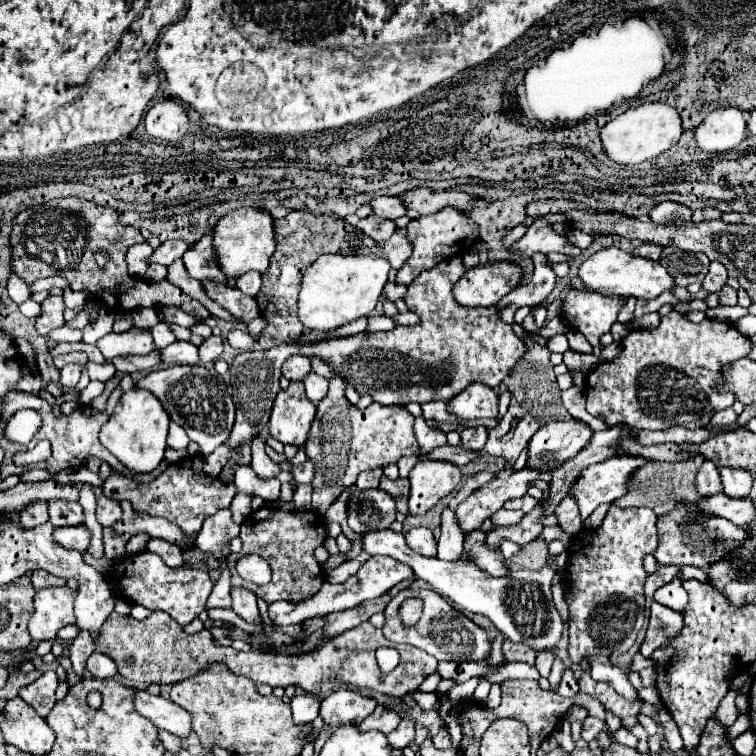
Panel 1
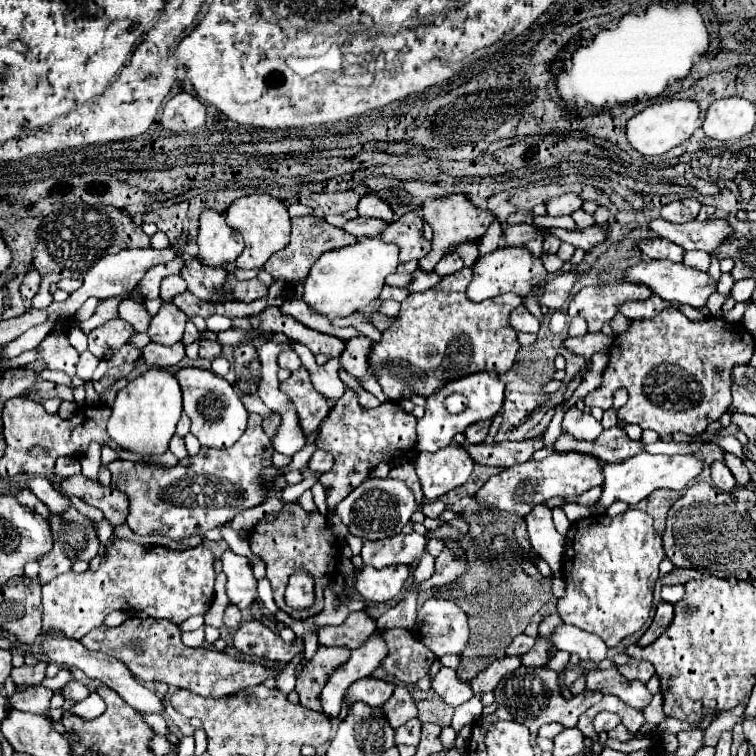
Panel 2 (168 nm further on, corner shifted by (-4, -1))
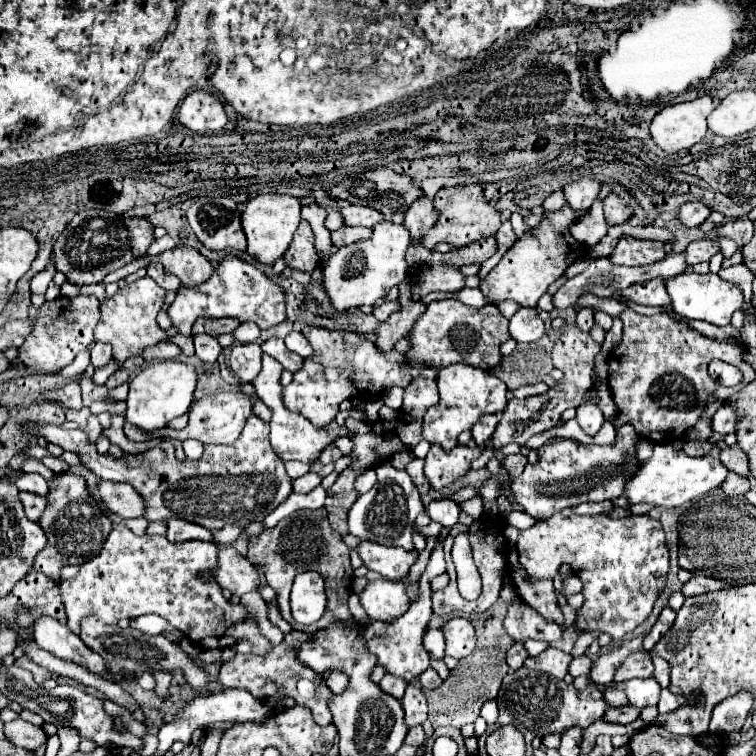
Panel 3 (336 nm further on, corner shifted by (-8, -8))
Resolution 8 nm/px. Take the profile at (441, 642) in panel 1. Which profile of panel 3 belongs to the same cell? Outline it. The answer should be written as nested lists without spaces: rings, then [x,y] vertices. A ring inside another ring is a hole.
[[[454,616],[442,624],[442,632],[446,636],[446,654],[460,660],[466,658],[476,646],[476,632],[468,618]]]

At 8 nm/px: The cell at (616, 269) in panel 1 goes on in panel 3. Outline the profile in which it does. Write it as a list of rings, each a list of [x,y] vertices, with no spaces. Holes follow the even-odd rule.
[[[684,272],[676,278],[670,278],[666,282],[666,286],[668,286],[668,294],[672,298],[672,310],[676,314],[694,318],[694,320],[704,320],[704,322],[710,322],[716,326],[728,326],[732,314],[736,310],[740,310],[744,304],[742,290],[736,284],[722,280],[718,274],[712,274],[712,272],[708,272],[708,274]]]

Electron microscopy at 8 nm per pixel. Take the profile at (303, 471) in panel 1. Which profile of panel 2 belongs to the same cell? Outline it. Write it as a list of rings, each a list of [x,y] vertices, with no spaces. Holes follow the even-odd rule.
[[[314,451],[314,455],[310,457],[310,463],[308,463],[308,467],[310,467],[310,471],[314,471],[314,473],[326,473],[330,467],[332,467],[332,455],[330,453],[326,453],[326,451]]]

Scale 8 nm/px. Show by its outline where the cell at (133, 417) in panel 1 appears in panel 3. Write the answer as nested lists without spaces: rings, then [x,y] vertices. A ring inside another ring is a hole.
[[[178,360],[150,362],[130,382],[130,392],[128,392],[128,400],[126,400],[126,404],[128,404],[126,418],[132,424],[136,424],[138,428],[148,430],[148,432],[168,426],[170,420],[182,416],[192,406],[196,382],[198,382],[198,372],[192,364],[178,362]]]

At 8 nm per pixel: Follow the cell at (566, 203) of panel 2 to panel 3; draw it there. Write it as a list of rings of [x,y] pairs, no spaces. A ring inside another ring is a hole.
[[[580,178],[580,180],[566,184],[564,186],[566,204],[574,206],[574,210],[590,208],[592,202],[596,200],[598,192],[600,192],[600,186],[602,186],[602,182],[598,182],[594,178]]]

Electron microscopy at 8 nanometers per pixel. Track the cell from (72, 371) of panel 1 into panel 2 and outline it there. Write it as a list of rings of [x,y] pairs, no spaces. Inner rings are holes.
[[[84,351],[84,353],[80,355],[78,365],[76,365],[76,375],[78,375],[80,379],[84,379],[84,381],[90,381],[94,369],[98,367],[98,363],[100,363],[98,357],[94,357],[90,351]]]

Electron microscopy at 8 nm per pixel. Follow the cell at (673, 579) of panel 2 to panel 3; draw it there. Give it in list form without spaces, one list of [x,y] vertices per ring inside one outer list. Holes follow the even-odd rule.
[[[694,576],[690,582],[684,584],[682,594],[684,596],[698,596],[698,594],[708,594],[708,592],[716,592],[722,590],[724,582],[710,578],[710,576]]]

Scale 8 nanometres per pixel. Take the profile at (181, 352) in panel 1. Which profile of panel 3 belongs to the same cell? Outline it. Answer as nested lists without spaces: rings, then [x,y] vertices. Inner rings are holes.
[[[160,342],[154,346],[148,346],[142,350],[142,358],[146,362],[154,362],[154,360],[176,360],[176,356],[180,354],[180,348],[174,342]]]

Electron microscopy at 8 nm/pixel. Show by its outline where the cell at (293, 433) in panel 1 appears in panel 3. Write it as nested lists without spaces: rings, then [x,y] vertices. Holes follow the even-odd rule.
[[[306,326],[302,334],[312,344],[314,354],[304,360],[298,372],[294,372],[294,380],[282,390],[282,402],[288,410],[308,418],[314,426],[332,422],[342,400],[358,398],[362,394],[366,398],[380,398],[386,390],[394,386],[406,388],[412,382],[412,368],[404,360],[388,360],[386,354],[378,350],[374,334],[338,332],[316,326]]]

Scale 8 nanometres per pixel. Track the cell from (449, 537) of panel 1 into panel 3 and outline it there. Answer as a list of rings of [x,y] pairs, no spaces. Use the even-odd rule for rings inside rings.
[[[390,462],[378,464],[376,474],[378,474],[378,482],[374,484],[374,488],[356,500],[348,514],[350,534],[358,536],[360,540],[370,540],[370,542],[386,544],[386,546],[400,546],[410,552],[414,550],[414,542],[412,542],[414,518],[420,512],[424,512],[418,490],[412,478],[408,476],[408,472],[396,470]]]

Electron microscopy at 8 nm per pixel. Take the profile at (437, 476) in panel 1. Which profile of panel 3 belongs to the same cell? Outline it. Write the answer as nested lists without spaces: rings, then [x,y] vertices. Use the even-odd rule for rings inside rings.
[[[434,444],[426,456],[424,474],[430,480],[430,486],[434,490],[448,488],[456,478],[468,472],[470,462],[480,456],[480,448],[470,446],[454,446],[452,450],[444,450],[442,446]]]

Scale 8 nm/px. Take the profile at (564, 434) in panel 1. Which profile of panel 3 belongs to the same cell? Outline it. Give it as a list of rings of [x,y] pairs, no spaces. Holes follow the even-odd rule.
[[[582,402],[578,408],[576,408],[576,420],[580,424],[580,428],[586,432],[586,434],[596,434],[604,422],[604,416],[602,416],[602,410],[592,404],[592,402]]]

